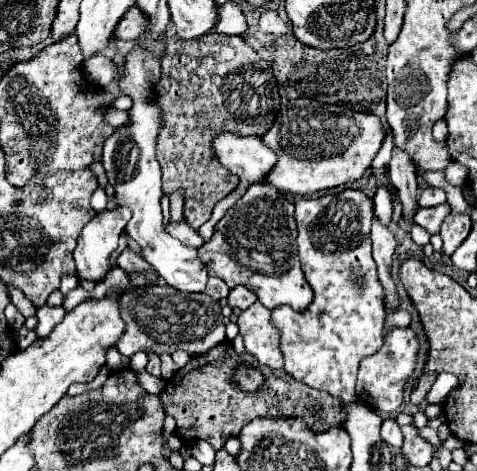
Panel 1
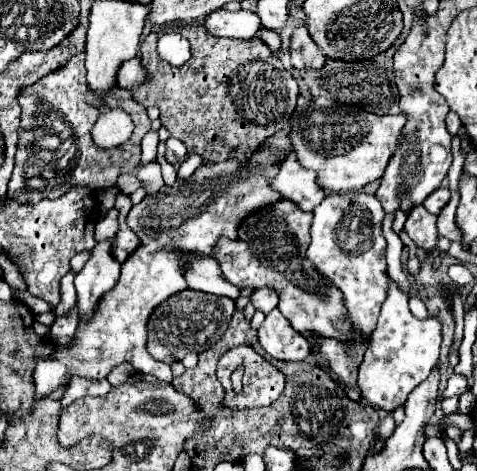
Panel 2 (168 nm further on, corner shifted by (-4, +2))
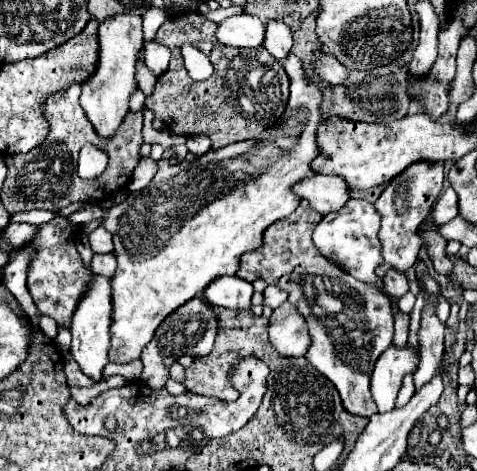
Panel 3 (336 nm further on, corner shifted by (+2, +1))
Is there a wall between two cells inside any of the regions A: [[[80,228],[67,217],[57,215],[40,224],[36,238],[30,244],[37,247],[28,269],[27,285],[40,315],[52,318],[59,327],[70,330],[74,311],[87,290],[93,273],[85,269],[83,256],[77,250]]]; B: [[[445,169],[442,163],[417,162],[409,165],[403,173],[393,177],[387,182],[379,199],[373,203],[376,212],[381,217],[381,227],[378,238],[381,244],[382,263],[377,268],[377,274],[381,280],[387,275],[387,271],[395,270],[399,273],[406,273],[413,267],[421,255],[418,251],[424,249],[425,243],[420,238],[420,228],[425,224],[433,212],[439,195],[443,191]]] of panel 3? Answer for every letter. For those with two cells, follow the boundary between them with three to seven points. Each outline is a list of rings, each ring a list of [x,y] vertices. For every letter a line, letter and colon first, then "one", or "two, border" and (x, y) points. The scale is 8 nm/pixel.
A: one
B: one

